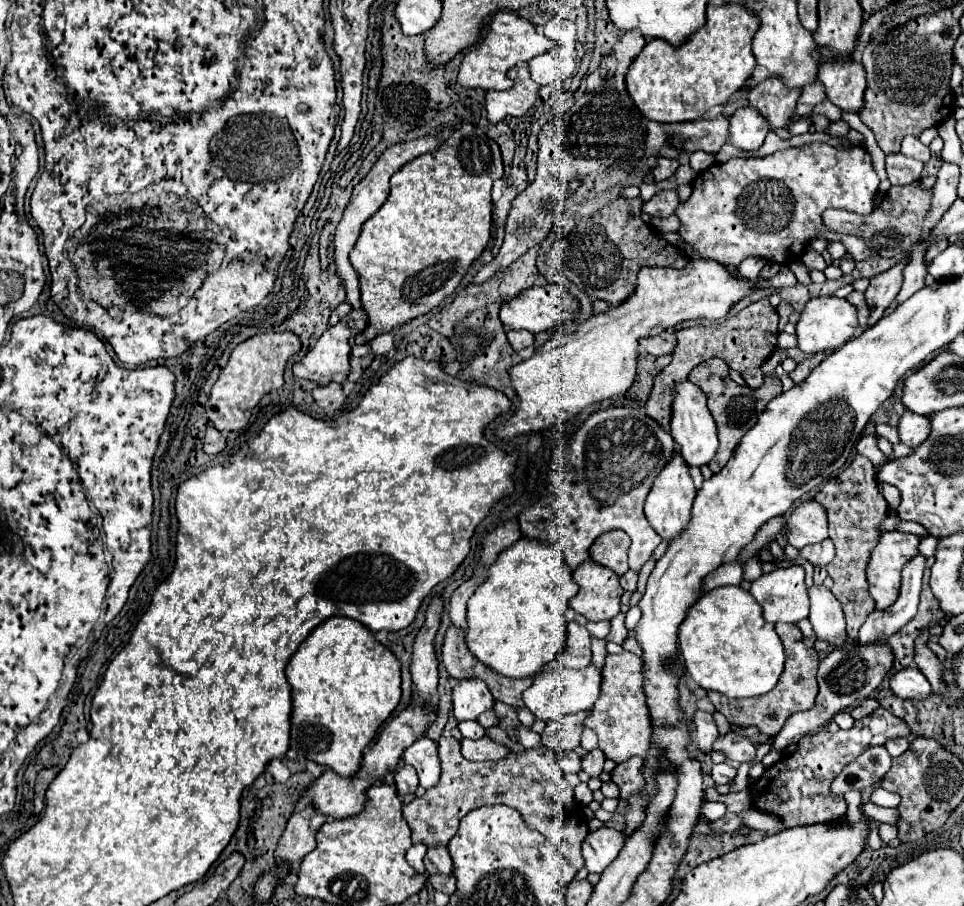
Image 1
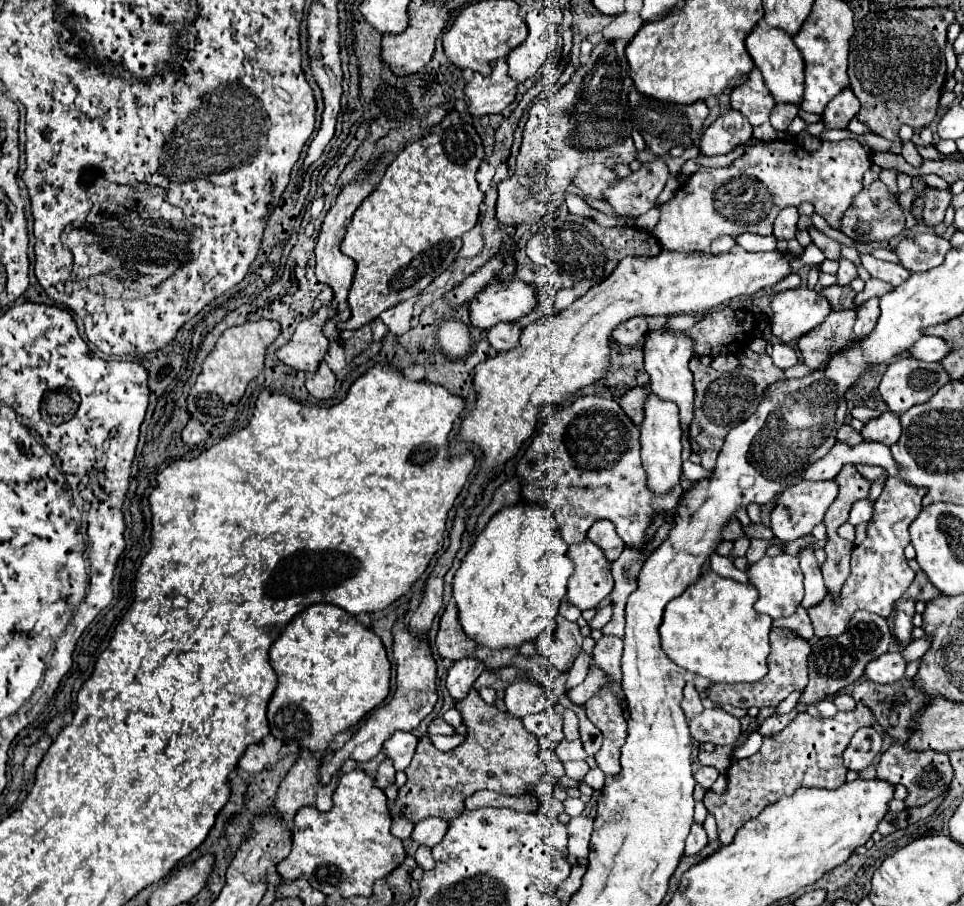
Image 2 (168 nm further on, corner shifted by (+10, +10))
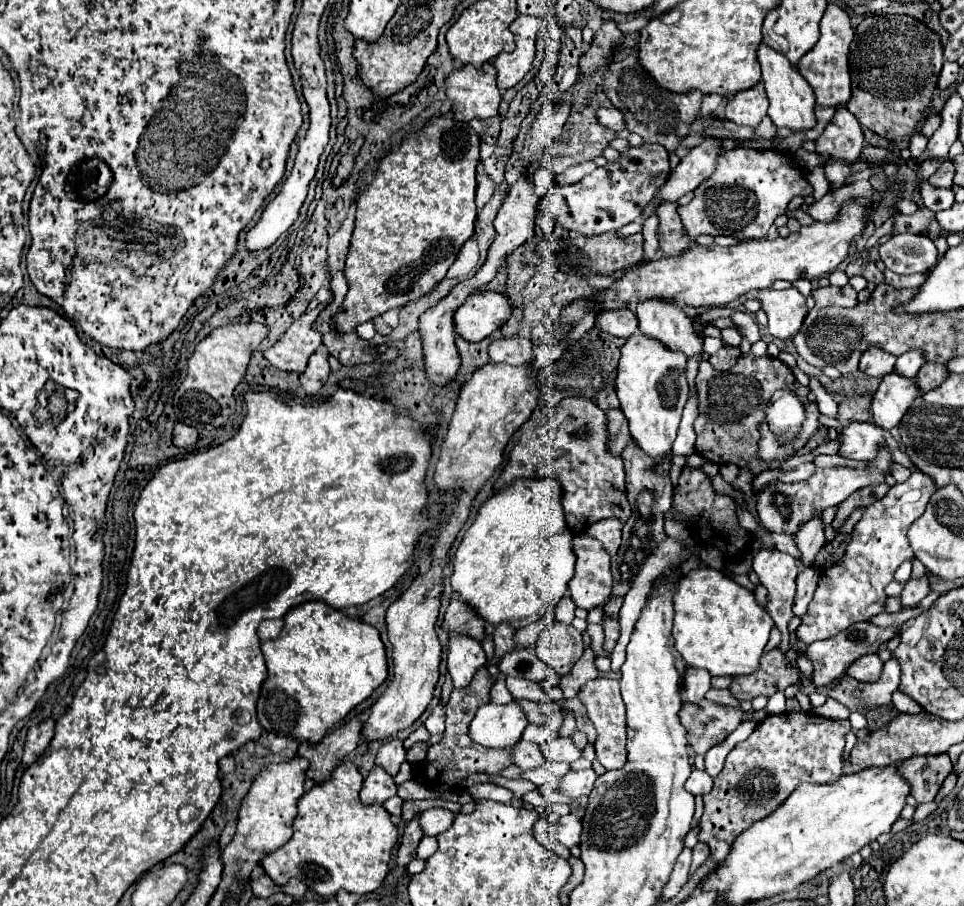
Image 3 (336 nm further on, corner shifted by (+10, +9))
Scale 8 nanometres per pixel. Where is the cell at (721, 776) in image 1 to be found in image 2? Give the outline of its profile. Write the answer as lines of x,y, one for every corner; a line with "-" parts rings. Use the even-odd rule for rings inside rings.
698,767
694,773
694,779
698,785
702,785
704,789
710,789
712,783
718,779
718,771
714,767

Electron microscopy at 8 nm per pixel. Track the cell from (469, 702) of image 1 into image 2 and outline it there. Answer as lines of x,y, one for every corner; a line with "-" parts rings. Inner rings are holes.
464,657
460,661
454,661
454,665
448,671
446,687
454,701
460,701
466,697
466,693
472,689
472,683
478,679
478,675
484,671
484,663
472,657

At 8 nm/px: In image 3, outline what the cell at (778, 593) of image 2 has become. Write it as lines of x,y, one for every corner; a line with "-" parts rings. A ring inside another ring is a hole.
762,548
754,556
752,568
760,578
760,584
768,590
766,610
770,618
774,620
782,636
788,634
788,624
794,616
792,612
792,602
794,602
794,592
796,592
794,580
798,574
796,558
778,550

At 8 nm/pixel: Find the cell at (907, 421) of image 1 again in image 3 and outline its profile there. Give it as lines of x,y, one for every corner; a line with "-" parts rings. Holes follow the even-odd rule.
852,422
848,428
842,428
842,446
838,450
840,456
850,460
874,460
882,450
888,450
894,462
914,468
890,430
882,430
872,422

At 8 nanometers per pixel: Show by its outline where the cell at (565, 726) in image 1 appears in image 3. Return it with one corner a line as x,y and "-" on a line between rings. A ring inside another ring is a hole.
518,700
518,704
522,706
530,724
550,724
554,730
560,730
562,714
554,702
538,704
538,702
530,702
530,700

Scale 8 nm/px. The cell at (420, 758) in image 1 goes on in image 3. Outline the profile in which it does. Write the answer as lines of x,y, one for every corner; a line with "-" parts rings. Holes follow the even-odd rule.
392,738
390,742
382,744
376,756
376,764
382,766
390,776
394,776
400,770
400,764
406,762
406,750
400,738

